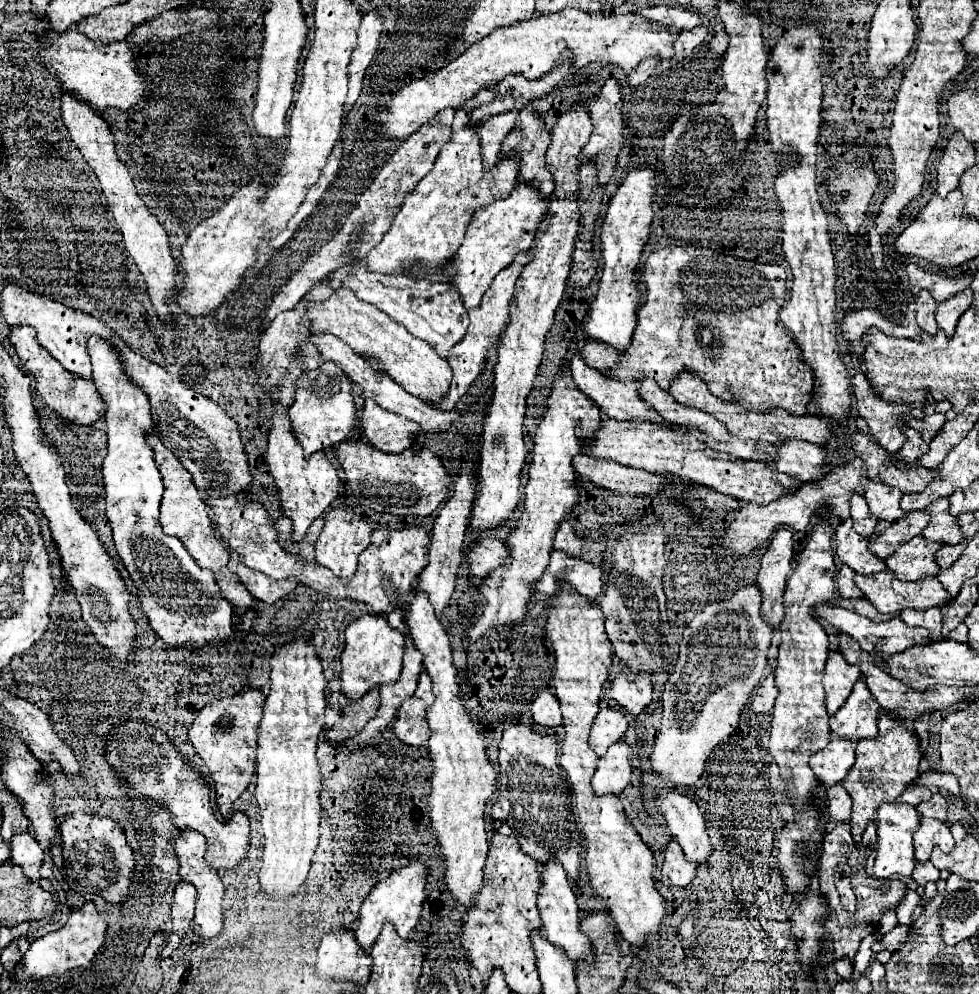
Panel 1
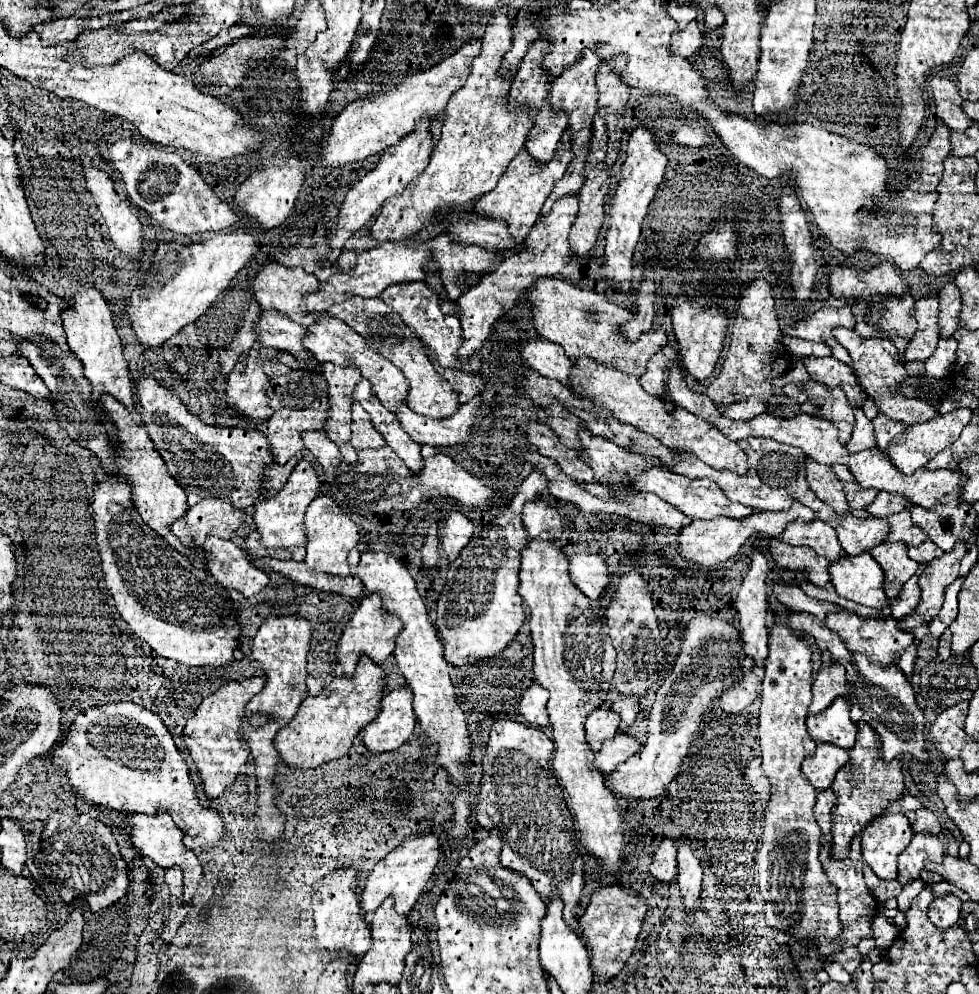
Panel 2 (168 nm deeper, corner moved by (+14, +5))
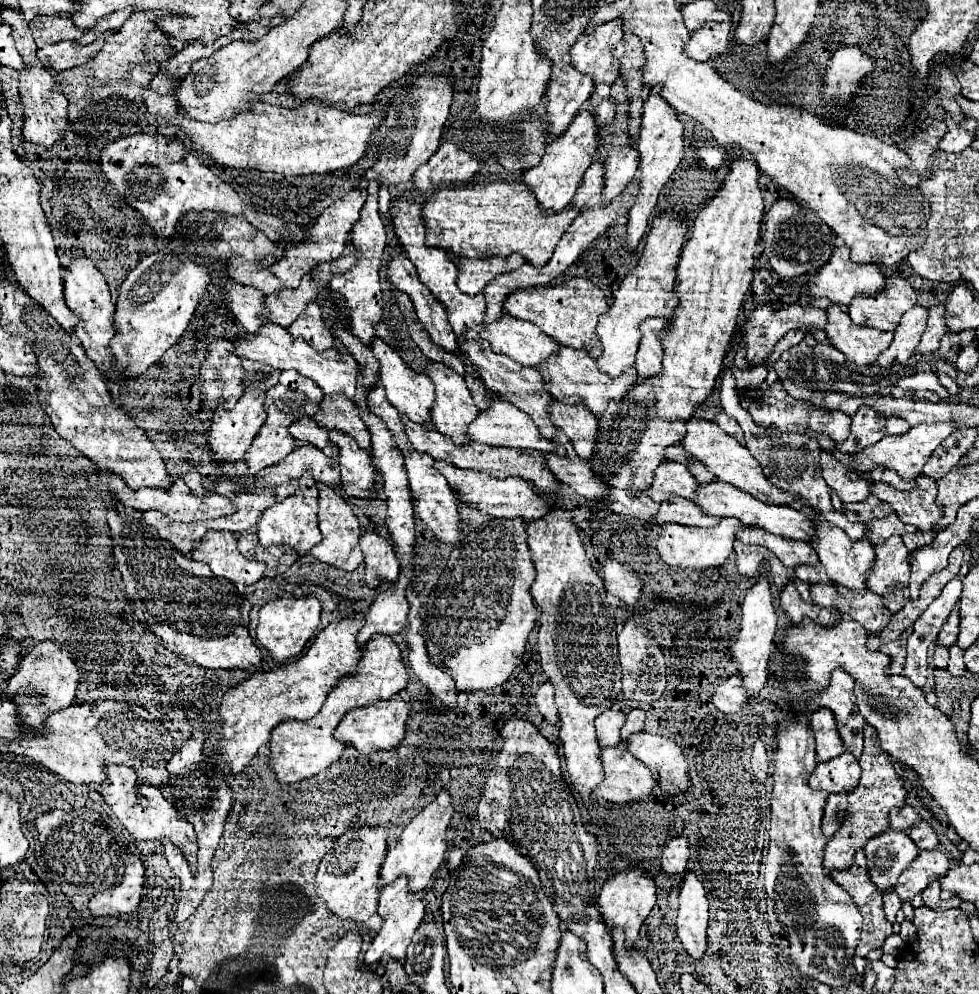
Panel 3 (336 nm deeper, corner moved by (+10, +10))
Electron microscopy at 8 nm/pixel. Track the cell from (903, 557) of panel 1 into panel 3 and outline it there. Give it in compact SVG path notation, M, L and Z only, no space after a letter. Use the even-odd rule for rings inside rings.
M900 536L888 538L888 542L874 546L876 564L872 574L868 576L868 588L882 596L884 606L894 614L908 602L908 580L910 580L910 564L904 542Z

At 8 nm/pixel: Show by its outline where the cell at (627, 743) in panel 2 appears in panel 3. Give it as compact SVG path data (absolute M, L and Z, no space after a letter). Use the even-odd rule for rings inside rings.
M636 732L622 744L634 758L660 772L660 788L664 794L676 794L688 788L688 764L682 748L664 736Z

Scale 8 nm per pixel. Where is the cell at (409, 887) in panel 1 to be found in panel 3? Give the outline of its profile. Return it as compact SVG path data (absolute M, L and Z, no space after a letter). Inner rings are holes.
M408 824L404 828L402 836L398 838L396 846L392 850L388 850L388 854L384 858L384 864L380 868L380 884L388 886L398 876L406 876L408 878L408 888L412 892L420 892L420 890L424 890L428 886L432 874L440 868L440 864L444 860L444 854L446 854L446 840L444 840L442 826L438 826L436 834L432 832L432 836L430 836L430 828L426 832L420 832L420 836L418 836L418 826L416 826L416 832L414 832L414 826L410 830L410 824Z

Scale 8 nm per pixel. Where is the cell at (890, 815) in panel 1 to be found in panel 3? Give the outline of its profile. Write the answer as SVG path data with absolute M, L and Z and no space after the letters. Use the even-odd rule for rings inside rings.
M888 830L870 838L864 846L870 880L880 892L892 888L900 872L918 856L914 840L904 830Z

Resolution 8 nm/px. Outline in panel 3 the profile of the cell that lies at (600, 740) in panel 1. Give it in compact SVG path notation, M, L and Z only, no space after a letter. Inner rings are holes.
M604 710L598 718L596 718L596 736L598 736L598 744L602 748L608 746L618 746L620 744L620 728L624 726L624 712L620 710Z

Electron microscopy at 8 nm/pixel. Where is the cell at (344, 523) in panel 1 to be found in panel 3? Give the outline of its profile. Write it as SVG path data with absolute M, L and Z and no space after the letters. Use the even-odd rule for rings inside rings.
M330 486L322 488L320 490L320 496L318 496L318 526L320 526L320 532L322 532L322 542L316 544L310 554L316 556L320 562L326 562L326 564L332 564L336 568L342 568L346 572L352 572L362 560L362 550L360 550L360 524L358 524L358 518L354 516L352 508L348 506L348 502L336 494Z

